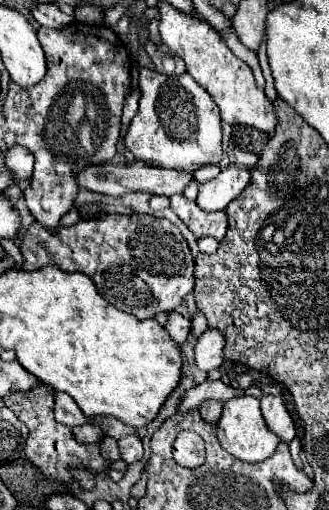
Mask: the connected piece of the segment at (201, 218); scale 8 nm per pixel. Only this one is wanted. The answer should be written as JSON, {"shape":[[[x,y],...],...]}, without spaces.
{"shape":[[[183,195],[171,197],[171,209],[179,215],[181,221],[189,225],[189,229],[195,233],[195,237],[211,235],[217,241],[225,237],[227,231],[227,215],[225,211],[203,211],[195,201],[187,201]]]}

